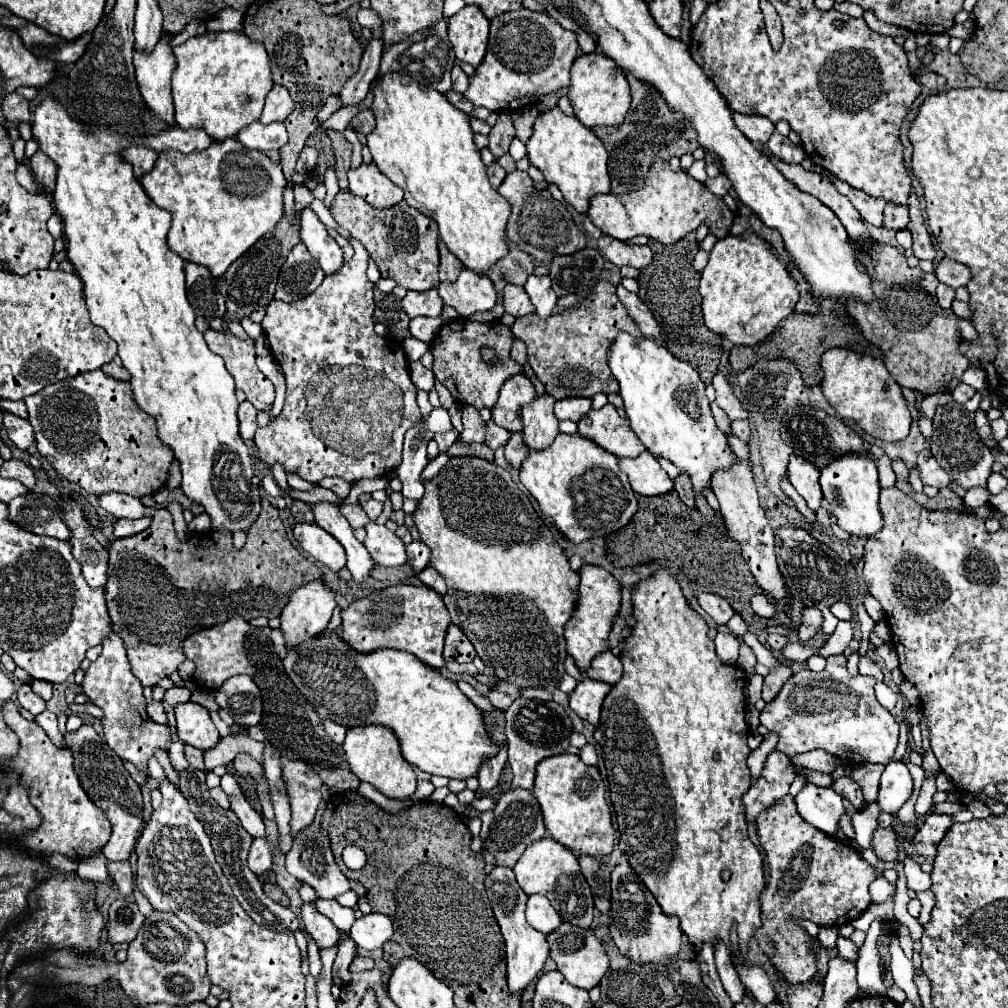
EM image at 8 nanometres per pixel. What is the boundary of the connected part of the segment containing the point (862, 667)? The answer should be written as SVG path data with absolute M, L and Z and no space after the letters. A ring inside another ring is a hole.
M861 656L859 659L859 673L861 675L871 675L875 677L877 681L883 679L883 673L881 673L881 667L877 663L873 663L869 657Z

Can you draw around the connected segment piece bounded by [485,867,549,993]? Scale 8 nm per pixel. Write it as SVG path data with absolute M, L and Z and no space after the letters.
M495 867L487 879L485 879L485 891L487 897L491 901L495 919L501 927L501 935L505 939L505 949L507 949L507 987L511 993L521 993L531 981L535 981L539 977L539 973L543 971L545 959L549 957L549 943L545 939L543 933L535 931L527 919L525 919L525 903L527 903L527 895L523 893L523 889L519 887L519 883L515 881L515 875L511 869L507 867Z

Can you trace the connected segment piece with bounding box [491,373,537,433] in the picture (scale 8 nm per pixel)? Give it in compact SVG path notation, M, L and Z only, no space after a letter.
M519 373L519 375L507 379L507 383L503 385L503 389L499 393L499 401L491 409L491 413L493 413L491 419L499 427L503 427L511 433L521 431L523 429L521 409L523 409L523 405L529 405L535 397L537 397L537 393L535 393L533 383L523 373Z

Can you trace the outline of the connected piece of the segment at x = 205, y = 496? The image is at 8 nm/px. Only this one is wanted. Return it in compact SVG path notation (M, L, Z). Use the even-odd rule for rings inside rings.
M47 97L35 107L33 139L39 149L57 163L53 205L55 213L63 221L67 259L73 263L75 273L83 281L91 321L103 327L117 341L123 367L131 373L135 401L143 407L143 411L157 419L159 439L175 451L175 459L181 463L183 493L205 507L211 515L213 529L247 531L261 511L261 495L259 487L251 483L251 457L239 435L239 403L235 399L233 377L225 369L223 359L207 347L203 333L195 327L195 313L185 293L185 261L167 245L171 213L151 201L143 185L135 179L133 165L121 155L131 145L143 145L157 153L167 149L177 149L181 153L191 153L193 149L203 151L213 139L205 131L183 131L181 127L169 127L157 135L119 135L109 127L87 127L71 117L55 97Z

